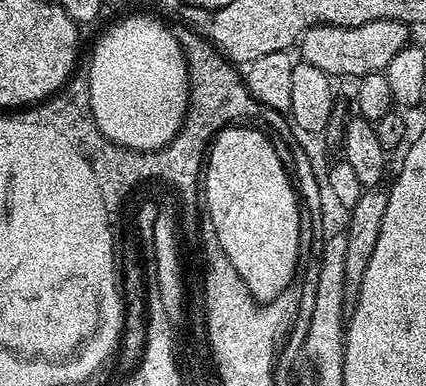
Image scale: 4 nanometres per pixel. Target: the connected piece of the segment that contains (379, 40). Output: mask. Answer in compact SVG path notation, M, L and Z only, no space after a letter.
M375 20L360 27L339 27L338 25L316 25L309 28L299 42L302 60L319 67L330 77L384 72L387 64L410 42L410 26L395 20Z

